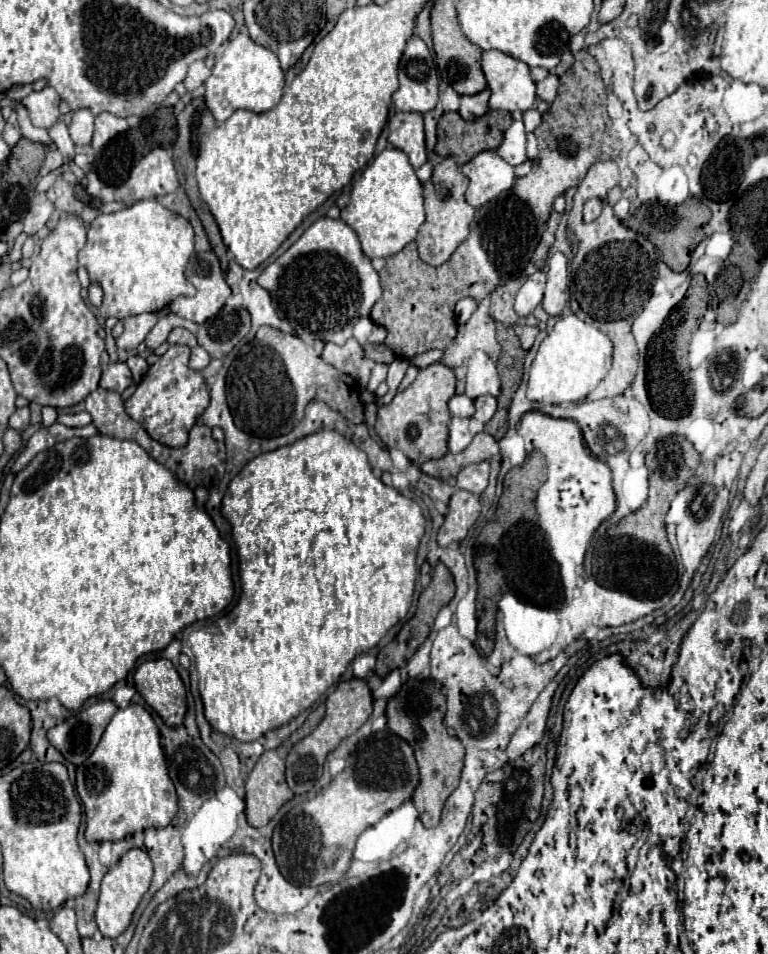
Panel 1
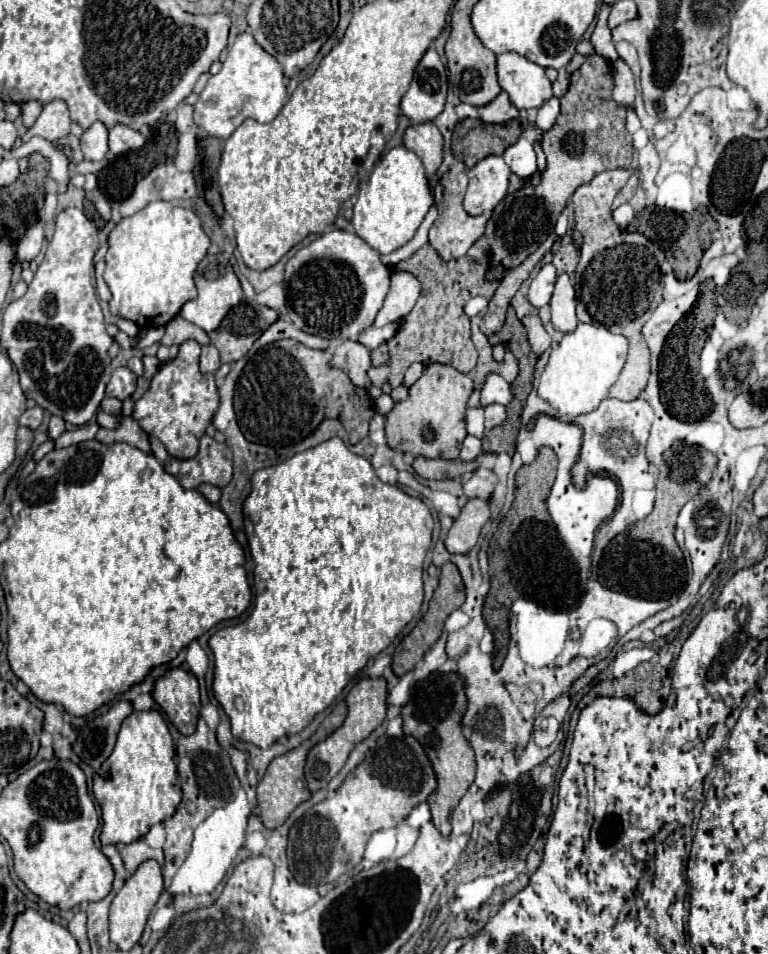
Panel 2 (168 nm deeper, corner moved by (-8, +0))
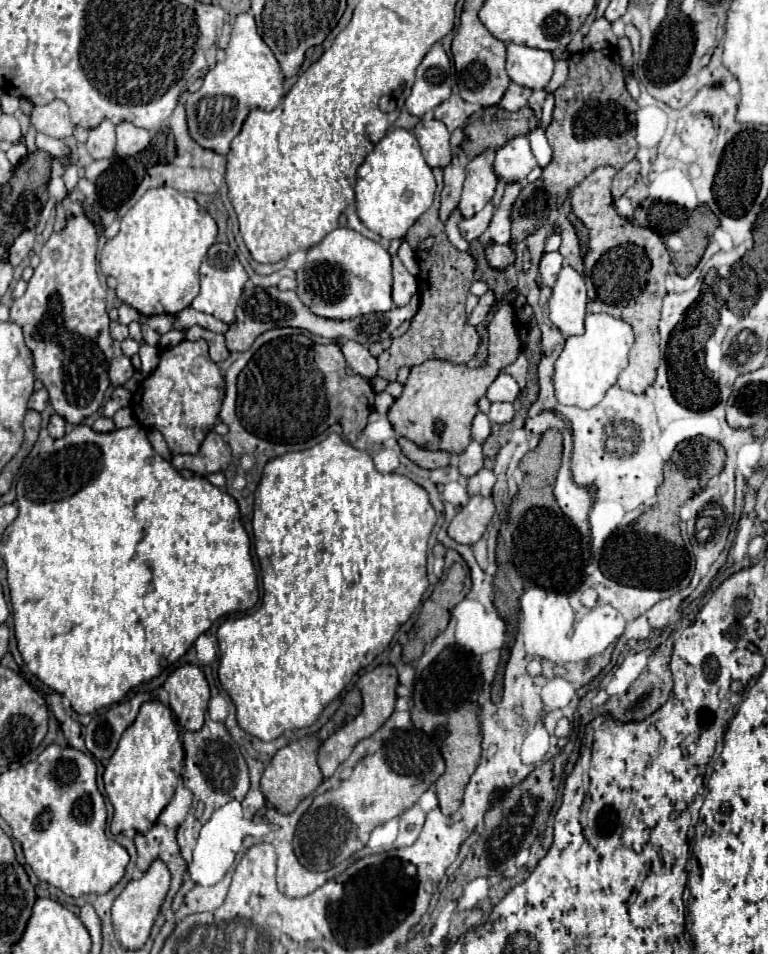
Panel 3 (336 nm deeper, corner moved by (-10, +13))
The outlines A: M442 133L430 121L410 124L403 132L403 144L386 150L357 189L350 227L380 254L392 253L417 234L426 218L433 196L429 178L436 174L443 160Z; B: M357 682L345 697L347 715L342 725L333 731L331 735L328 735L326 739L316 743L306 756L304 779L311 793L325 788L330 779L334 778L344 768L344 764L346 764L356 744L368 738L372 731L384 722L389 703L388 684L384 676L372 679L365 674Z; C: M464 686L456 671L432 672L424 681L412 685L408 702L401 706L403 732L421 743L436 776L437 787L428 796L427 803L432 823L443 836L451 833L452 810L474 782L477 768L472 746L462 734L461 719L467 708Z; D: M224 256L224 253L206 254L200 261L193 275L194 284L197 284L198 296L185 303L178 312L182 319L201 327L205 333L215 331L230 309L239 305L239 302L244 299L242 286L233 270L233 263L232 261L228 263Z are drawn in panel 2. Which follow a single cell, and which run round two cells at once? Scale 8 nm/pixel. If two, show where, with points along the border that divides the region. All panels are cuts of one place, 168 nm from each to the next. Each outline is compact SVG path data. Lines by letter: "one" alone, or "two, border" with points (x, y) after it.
A: two, border (403, 143), (419, 158), (423, 164), (425, 175), (428, 178)
B: one
C: one
D: one

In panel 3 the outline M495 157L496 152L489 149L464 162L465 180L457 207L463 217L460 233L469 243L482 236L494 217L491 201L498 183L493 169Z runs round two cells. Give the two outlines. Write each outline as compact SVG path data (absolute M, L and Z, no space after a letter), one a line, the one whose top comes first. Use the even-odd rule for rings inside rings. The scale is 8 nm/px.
M489 149L464 162L465 180L457 205L463 218L474 216L491 203L498 183L493 169L495 157L496 152Z
M489 203L474 216L461 219L459 229L464 240L470 243L482 236L483 232L488 228L490 221L492 221L492 217L494 217L494 207L492 203Z

